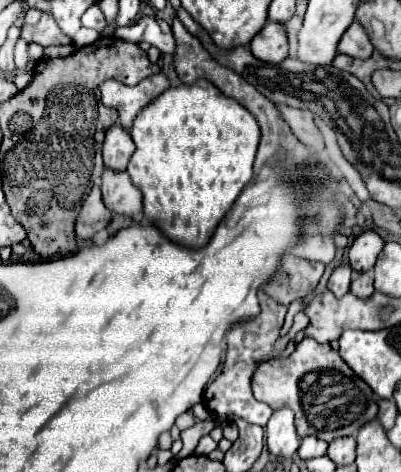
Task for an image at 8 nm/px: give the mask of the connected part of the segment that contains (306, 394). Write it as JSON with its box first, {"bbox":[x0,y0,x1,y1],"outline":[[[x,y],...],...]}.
{"bbox":[252,339,378,443],"outline":[[[302,339],[290,357],[262,363],[252,377],[252,391],[258,401],[268,403],[272,409],[290,407],[296,413],[296,431],[300,437],[316,435],[328,443],[358,433],[378,413],[374,391],[352,373],[338,351],[314,339]]]}

